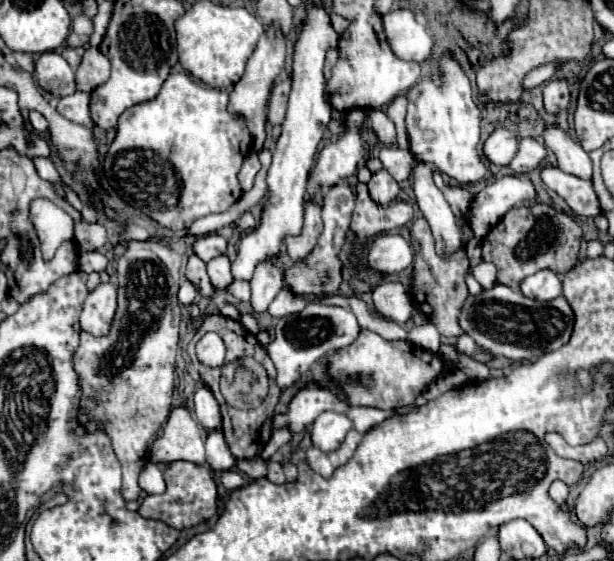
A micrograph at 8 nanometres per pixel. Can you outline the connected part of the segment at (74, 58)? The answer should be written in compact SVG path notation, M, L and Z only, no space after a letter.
M64 48L64 50L62 50L62 56L64 56L64 60L72 66L72 70L76 70L76 68L80 66L82 54L84 54L84 48Z

